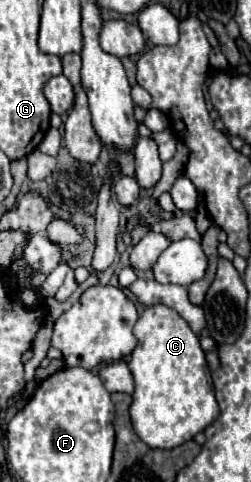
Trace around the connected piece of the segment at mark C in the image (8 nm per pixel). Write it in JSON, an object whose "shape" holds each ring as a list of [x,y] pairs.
{"shape":[[[158,304],[144,310],[134,326],[138,346],[132,350],[128,368],[134,376],[130,420],[138,438],[150,448],[170,450],[210,426],[220,408],[214,396],[210,368],[188,322],[172,308]]]}

